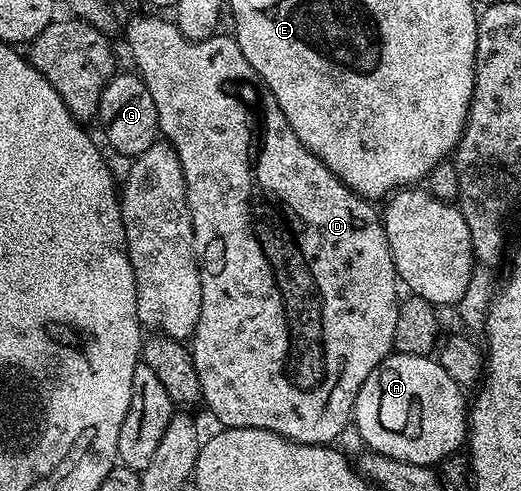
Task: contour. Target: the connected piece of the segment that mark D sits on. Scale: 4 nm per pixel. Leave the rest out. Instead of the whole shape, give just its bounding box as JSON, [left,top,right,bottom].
[126,16,400,446]

